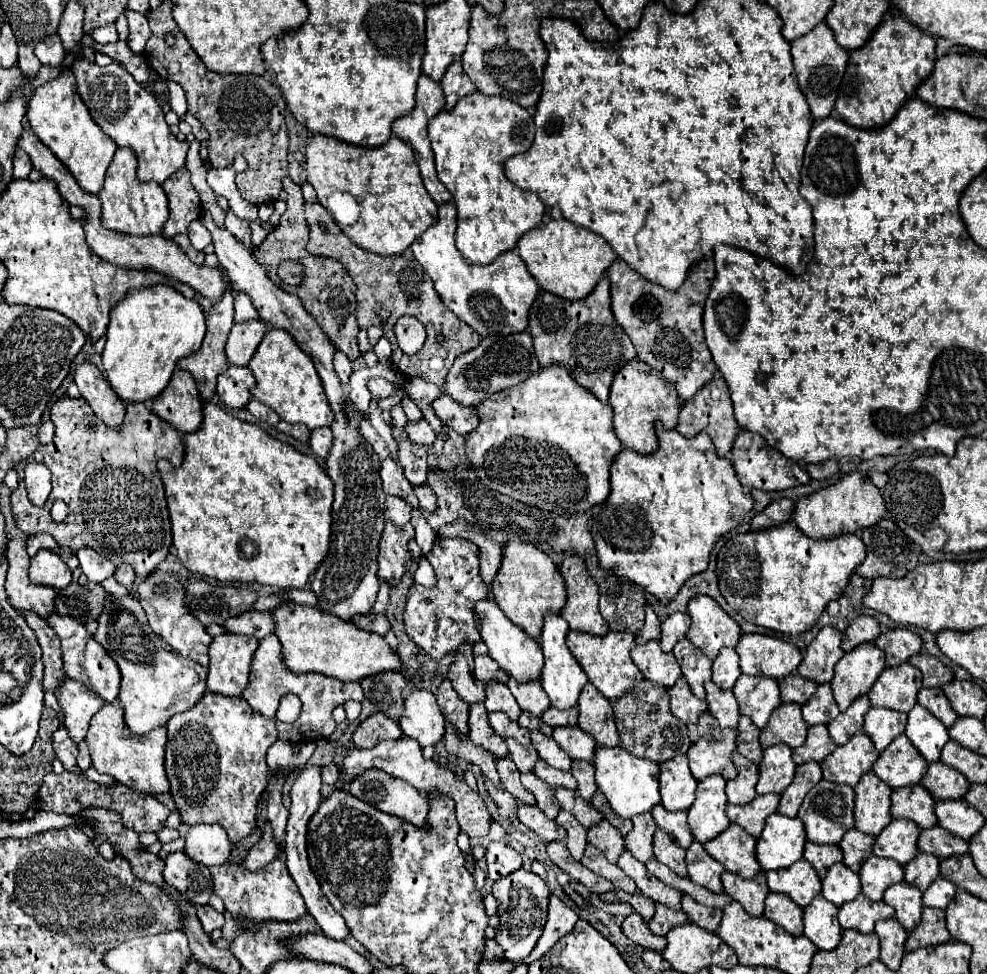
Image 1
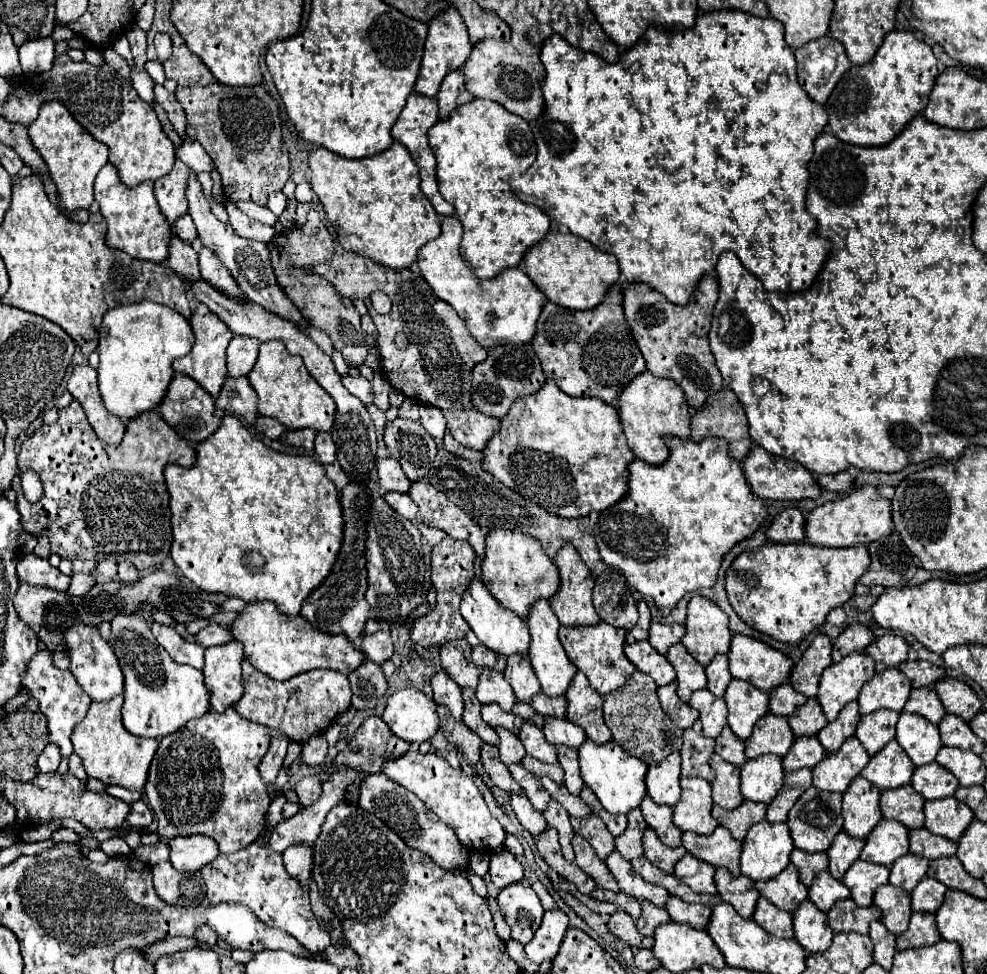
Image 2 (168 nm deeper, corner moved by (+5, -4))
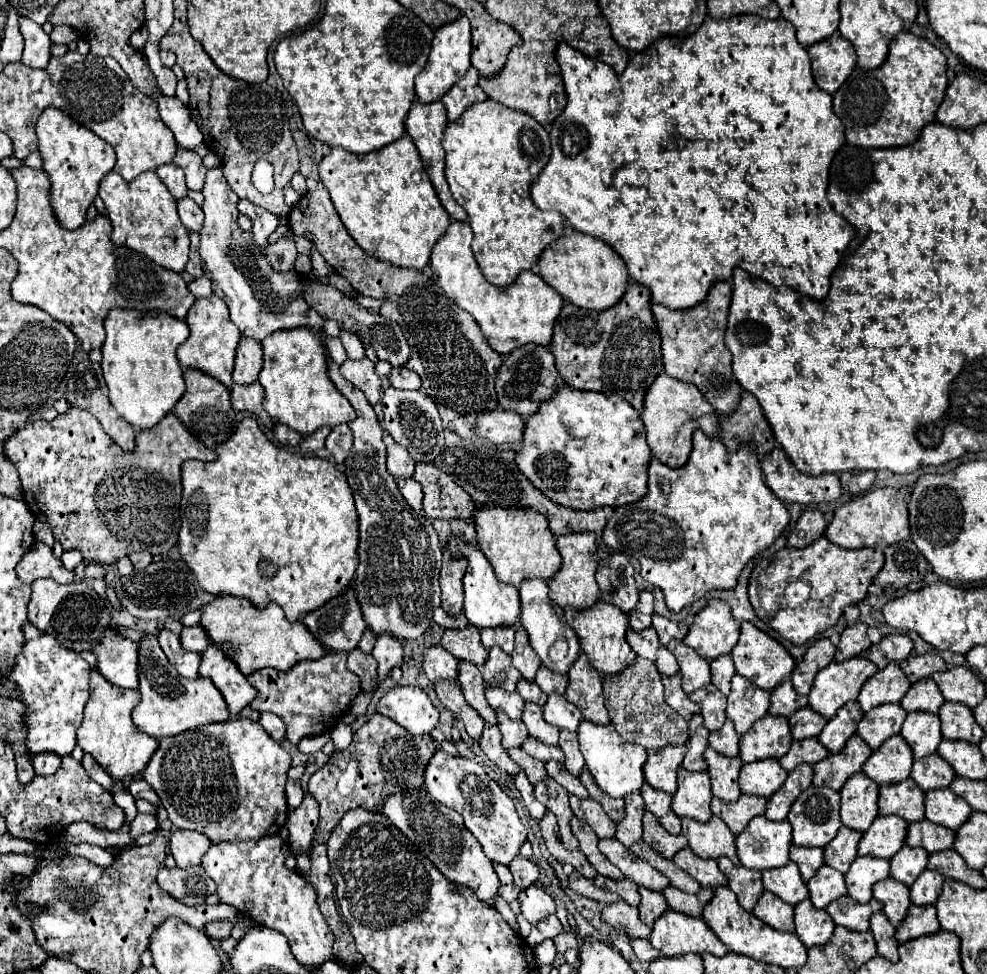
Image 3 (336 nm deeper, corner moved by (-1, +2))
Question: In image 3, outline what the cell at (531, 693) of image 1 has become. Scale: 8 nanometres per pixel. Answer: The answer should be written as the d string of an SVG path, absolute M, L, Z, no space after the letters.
M519 627L517 633L515 633L515 649L513 649L513 653L511 653L511 659L513 659L513 665L521 671L521 675L523 675L527 681L533 681L533 679L535 679L535 673L539 671L541 661L539 661L537 653L531 649L527 631L521 629L521 627Z

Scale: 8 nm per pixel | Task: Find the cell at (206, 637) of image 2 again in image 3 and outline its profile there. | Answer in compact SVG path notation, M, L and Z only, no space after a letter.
M195 625L195 627L183 627L181 633L179 633L179 641L181 641L183 649L195 651L195 653L201 653L209 645L209 639L207 639L205 631L199 629L199 625Z

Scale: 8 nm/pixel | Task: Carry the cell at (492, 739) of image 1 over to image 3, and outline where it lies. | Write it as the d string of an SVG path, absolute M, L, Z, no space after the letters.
M459 661L459 677L457 677L461 691L467 699L467 703L489 723L489 725L497 725L497 717L495 717L495 709L491 709L487 705L485 699L485 681L481 675L481 669L477 665L471 665L469 661Z

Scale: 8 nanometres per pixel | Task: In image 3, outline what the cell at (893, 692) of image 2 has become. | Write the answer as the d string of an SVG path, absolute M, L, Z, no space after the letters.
M889 663L885 669L877 671L873 677L865 681L857 701L861 709L867 713L883 703L899 703L901 697L909 691L909 687L911 683L905 677L905 673L899 669L899 665Z

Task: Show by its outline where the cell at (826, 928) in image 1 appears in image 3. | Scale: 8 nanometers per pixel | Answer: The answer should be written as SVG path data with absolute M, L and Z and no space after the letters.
M809 899L795 905L795 933L805 947L827 943L833 929L833 919L823 909L815 909Z

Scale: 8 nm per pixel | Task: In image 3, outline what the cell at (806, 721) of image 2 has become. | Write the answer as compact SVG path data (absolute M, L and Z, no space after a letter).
M805 707L799 709L797 713L793 713L789 717L789 727L791 727L791 735L793 739L809 739L809 737L817 737L823 727L825 727L827 719L823 719L819 713L815 713L813 709Z

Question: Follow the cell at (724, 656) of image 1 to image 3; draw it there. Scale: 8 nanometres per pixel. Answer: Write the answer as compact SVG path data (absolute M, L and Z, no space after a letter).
M721 655L721 657L713 659L709 665L711 665L711 683L727 697L729 689L731 689L731 677L735 675L731 657L729 655Z

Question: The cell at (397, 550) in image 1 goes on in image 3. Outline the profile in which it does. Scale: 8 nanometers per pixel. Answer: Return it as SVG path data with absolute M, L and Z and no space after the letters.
M329 359L329 377L333 379L335 387L349 399L349 403L357 411L357 419L349 423L349 429L353 433L353 455L345 461L345 477L355 497L355 507L359 513L359 567L355 573L355 591L357 601L363 611L363 619L367 623L367 629L375 635L391 633L391 637L399 641L409 641L421 637L431 623L433 611L439 607L441 599L441 587L439 587L439 573L441 573L441 541L437 531L433 529L431 521L427 517L417 515L407 501L403 501L403 495L397 489L395 477L387 473L385 469L385 443L383 443L383 429L377 423L377 415L373 407L367 403L363 393L355 389L349 381L345 381L339 375L339 367Z

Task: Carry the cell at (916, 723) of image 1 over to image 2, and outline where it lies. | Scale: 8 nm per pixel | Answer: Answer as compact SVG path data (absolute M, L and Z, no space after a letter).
M903 711L899 717L895 739L899 741L903 751L911 757L915 767L935 761L935 755L943 745L937 725L929 723L921 715L913 715L907 711Z

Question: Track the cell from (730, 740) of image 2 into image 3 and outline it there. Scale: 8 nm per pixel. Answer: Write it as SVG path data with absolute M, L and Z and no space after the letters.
M731 719L725 721L721 733L719 731L713 731L709 735L709 747L713 747L721 755L737 757L737 753L739 753L739 735L737 735Z

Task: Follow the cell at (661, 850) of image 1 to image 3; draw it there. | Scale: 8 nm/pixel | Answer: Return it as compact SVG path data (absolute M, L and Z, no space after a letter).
M645 811L645 817L643 817L643 841L649 847L653 847L655 851L659 851L665 859L671 859L679 849L683 849L687 845L687 837L685 835L667 833L659 825L655 815L649 813L649 811Z

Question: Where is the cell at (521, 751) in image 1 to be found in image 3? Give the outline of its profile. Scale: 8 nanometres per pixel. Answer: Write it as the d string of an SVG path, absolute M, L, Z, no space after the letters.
M497 711L497 721L499 721L499 729L503 735L503 747L505 749L519 747L529 737L523 721L511 721L503 711Z

